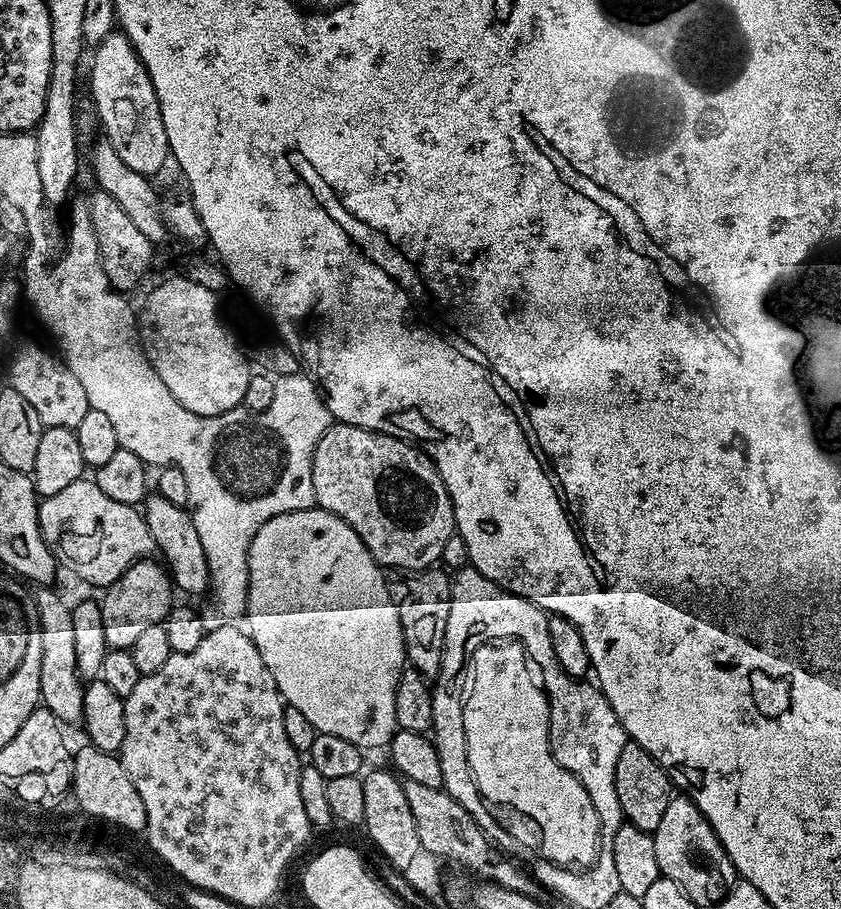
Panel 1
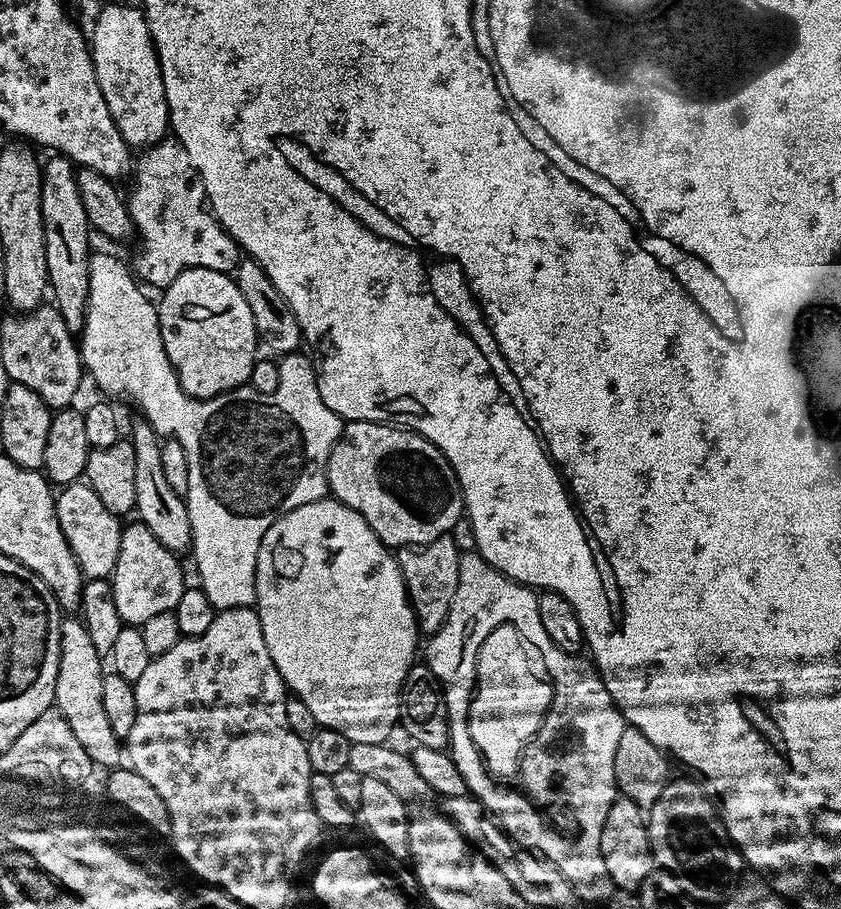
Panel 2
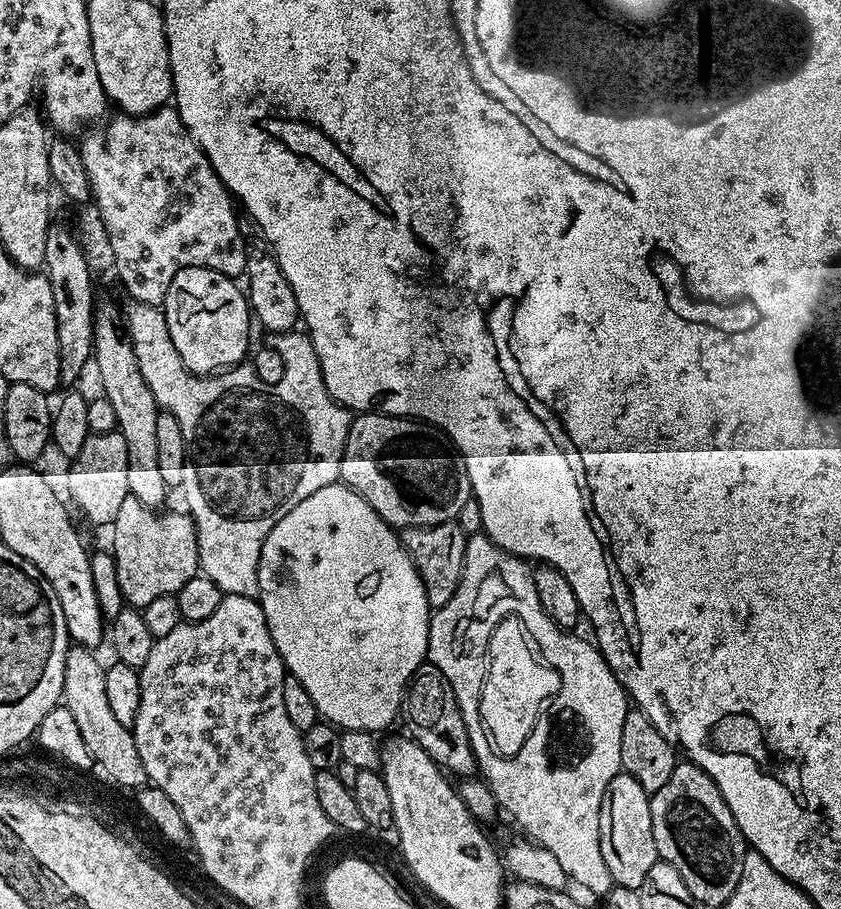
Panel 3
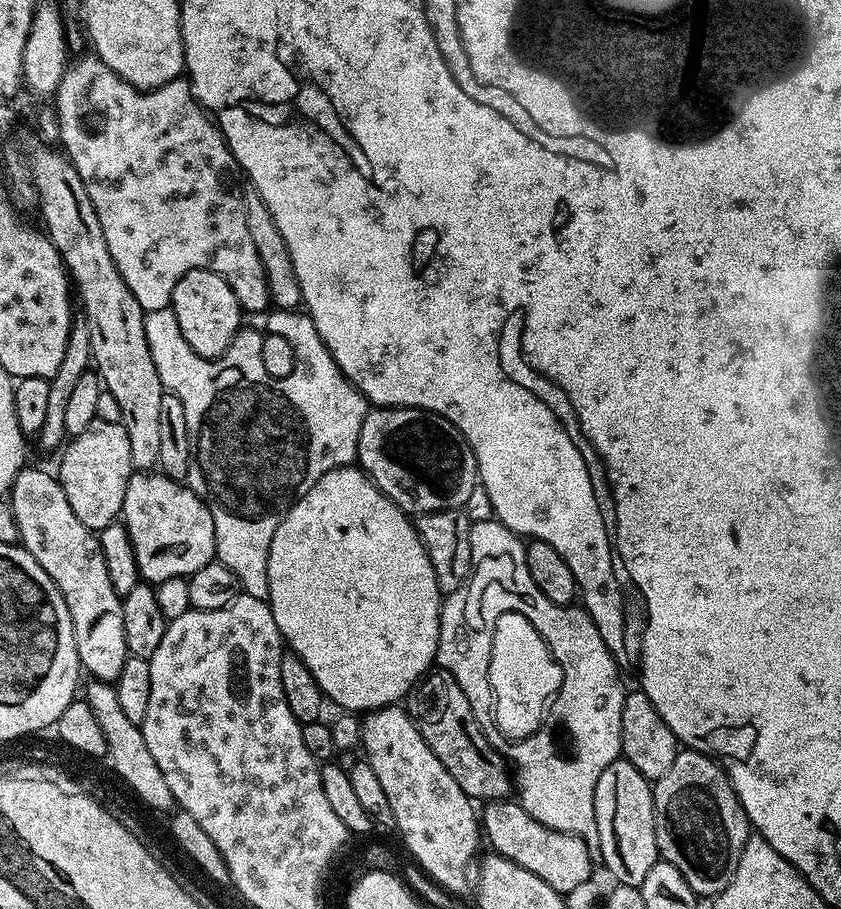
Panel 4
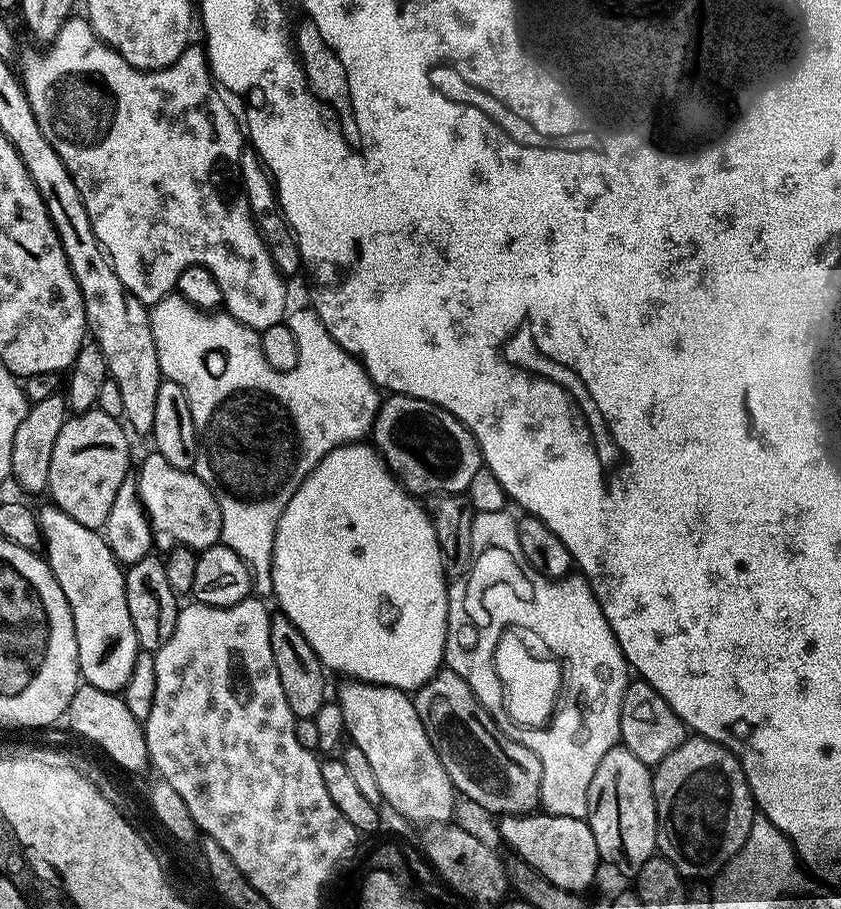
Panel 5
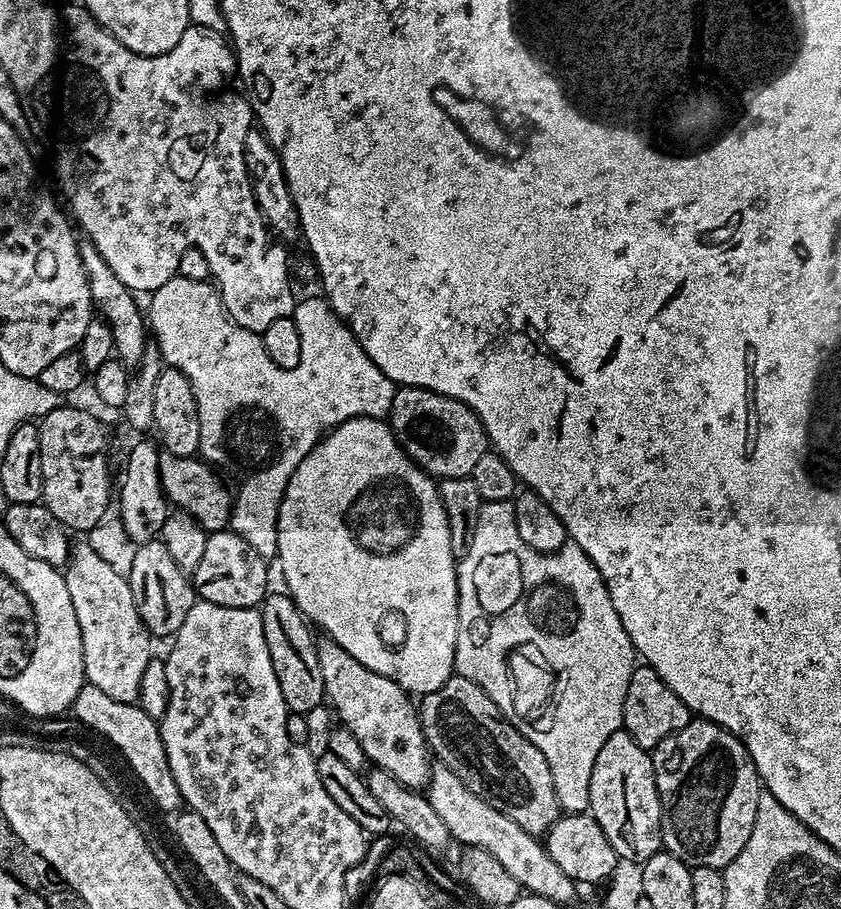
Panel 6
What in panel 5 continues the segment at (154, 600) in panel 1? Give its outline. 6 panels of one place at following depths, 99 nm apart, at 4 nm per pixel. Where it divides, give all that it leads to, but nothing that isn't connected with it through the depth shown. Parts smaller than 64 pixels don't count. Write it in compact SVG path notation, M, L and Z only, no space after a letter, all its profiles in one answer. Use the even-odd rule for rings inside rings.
M155 450L140 464L140 473L134 476L136 492L144 504L144 513L152 523L154 544L157 549L171 550L177 546L203 550L221 543L222 514L218 502L202 478L187 468L175 468Z

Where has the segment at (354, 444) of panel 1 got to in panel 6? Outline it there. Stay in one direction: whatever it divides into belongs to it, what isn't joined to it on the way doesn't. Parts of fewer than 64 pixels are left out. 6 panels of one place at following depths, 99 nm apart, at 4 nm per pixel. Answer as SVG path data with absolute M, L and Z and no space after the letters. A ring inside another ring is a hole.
M397 387L386 420L405 454L437 481L471 476L478 458L490 448L486 430L470 406L428 388Z

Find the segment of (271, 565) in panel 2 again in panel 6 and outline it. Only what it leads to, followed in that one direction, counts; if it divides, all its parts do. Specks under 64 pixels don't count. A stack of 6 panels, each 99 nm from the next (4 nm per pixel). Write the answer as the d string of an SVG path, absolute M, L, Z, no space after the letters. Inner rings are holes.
M355 416L342 422L337 428L319 440L302 458L298 470L290 478L280 503L280 513L276 523L276 556L280 560L280 572L284 575L283 587L295 600L305 617L323 635L330 637L346 654L358 658L362 666L398 682L404 691L423 698L427 692L441 688L453 676L456 663L454 650L458 638L458 586L456 585L457 557L452 554L450 546L450 526L446 522L446 510L442 506L442 498L437 481L429 476L404 452L404 448L396 441L391 427L383 419L374 416Z

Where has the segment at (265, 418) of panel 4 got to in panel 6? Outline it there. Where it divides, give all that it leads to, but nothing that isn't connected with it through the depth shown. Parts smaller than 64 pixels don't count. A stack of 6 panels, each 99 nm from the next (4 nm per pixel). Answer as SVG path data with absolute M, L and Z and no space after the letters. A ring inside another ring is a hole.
M174 275L166 286L151 293L150 300L152 305L146 308L146 324L160 350L160 357L167 367L182 370L182 374L190 378L190 386L198 402L199 455L234 485L231 531L250 542L263 560L271 561L276 556L280 503L302 458L306 458L306 454L310 454L327 433L350 418L387 417L397 385L371 362L347 324L321 295L299 299L293 312L292 317L301 336L301 361L294 370L282 370L270 362L270 354L266 354L262 346L260 333L246 330L229 318L219 291L208 280Z

